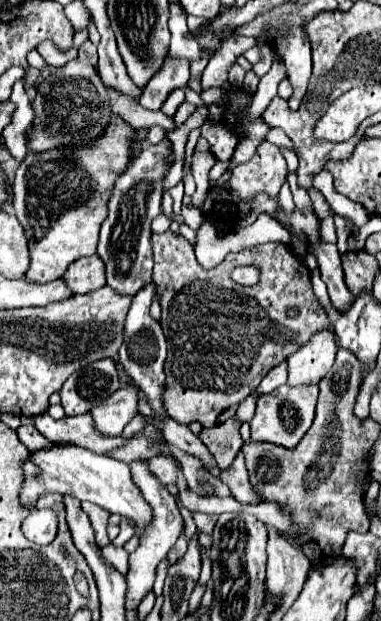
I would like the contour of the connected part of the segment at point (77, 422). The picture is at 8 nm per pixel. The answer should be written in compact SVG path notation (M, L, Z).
M49 413L37 415L35 427L41 435L45 435L53 443L75 443L79 447L85 447L95 453L107 453L111 449L117 449L125 445L121 437L103 437L95 431L91 415L77 415L77 417L63 417L59 421L51 419Z

